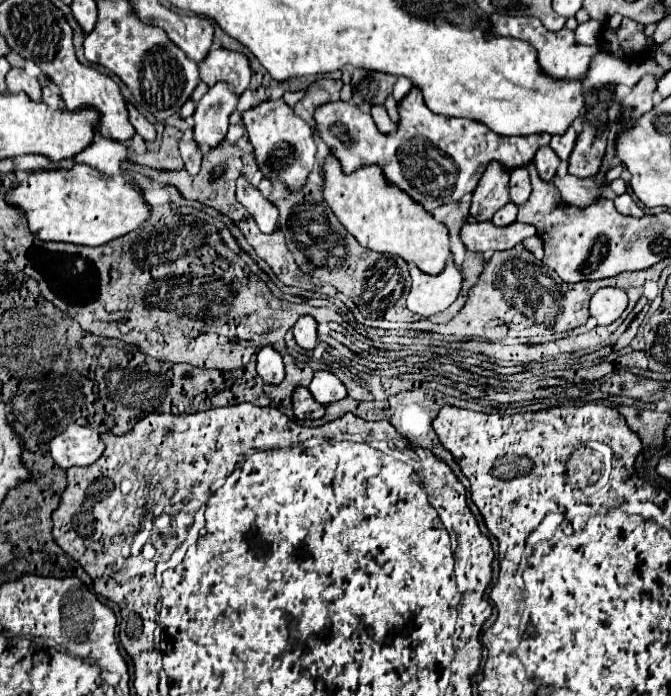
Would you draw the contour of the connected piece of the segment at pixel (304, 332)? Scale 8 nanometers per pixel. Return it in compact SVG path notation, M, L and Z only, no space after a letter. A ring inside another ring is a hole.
M300 316L300 320L294 324L294 338L304 350L314 350L318 338L316 338L316 320L312 316Z

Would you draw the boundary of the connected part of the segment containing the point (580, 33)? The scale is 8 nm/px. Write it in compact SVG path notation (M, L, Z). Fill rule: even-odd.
M588 20L584 24L580 24L576 30L574 30L576 38L586 44L586 46L594 46L598 44L598 36L600 36L600 22L596 20Z

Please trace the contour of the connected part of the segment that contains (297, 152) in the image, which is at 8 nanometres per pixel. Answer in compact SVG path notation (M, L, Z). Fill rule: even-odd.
M264 100L262 104L242 112L242 120L264 176L268 176L274 184L284 182L290 190L302 188L316 162L316 142L312 138L310 124L284 100Z

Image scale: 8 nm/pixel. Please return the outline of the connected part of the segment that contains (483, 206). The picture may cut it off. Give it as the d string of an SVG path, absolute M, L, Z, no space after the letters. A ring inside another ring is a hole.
M492 162L472 194L470 214L480 222L490 220L508 200L508 172L504 172L504 164Z

